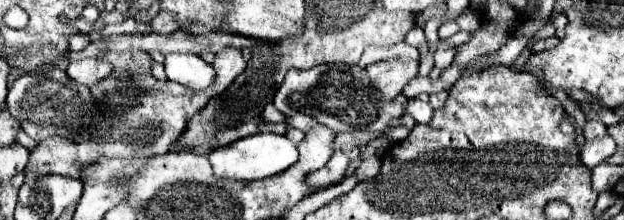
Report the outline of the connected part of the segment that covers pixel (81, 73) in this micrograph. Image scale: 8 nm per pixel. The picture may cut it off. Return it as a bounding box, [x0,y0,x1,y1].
[67,58,113,86]

